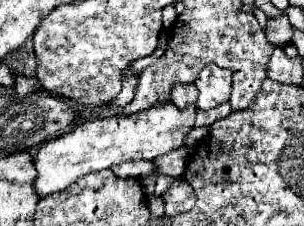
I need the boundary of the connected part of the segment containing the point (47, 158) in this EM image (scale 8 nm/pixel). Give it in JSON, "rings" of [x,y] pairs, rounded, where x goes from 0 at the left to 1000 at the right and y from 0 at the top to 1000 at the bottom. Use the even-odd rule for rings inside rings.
{"rings":[[[556,442],[556,451],[516,451],[497,478],[464,487],[451,504],[352,513],[273,540],[227,593],[207,593],[201,611],[168,619],[128,655],[115,699],[115,743],[122,743],[115,841],[141,876],[188,841],[214,841],[227,814],[240,814],[253,788],[280,770],[365,743],[372,726],[391,726],[405,708],[451,708],[451,699],[503,708],[563,664],[589,664],[609,646],[615,593],[641,566],[641,504],[648,504],[648,460],[628,460],[595,487]]]}

